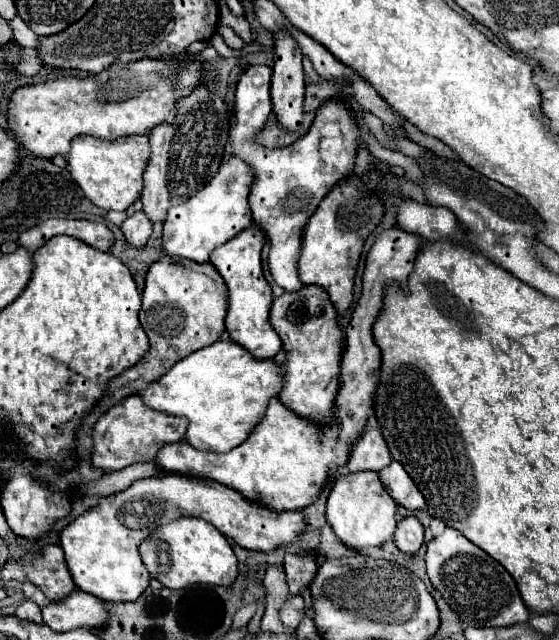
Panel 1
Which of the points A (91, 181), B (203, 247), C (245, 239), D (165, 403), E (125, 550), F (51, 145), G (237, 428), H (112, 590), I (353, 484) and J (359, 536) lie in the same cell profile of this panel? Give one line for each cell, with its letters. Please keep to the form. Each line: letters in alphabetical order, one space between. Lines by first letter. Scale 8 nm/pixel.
A
B
C
D G
E H
F
I J

